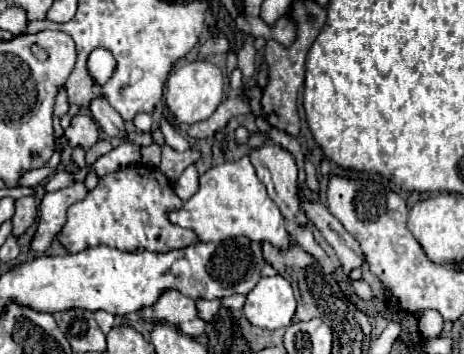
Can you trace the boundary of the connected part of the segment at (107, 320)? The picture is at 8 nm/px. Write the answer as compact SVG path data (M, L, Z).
M99 310L99 312L95 314L95 320L97 320L99 328L101 328L105 334L107 334L107 332L113 328L113 324L115 324L115 316L109 314L109 312L103 312L103 310Z

